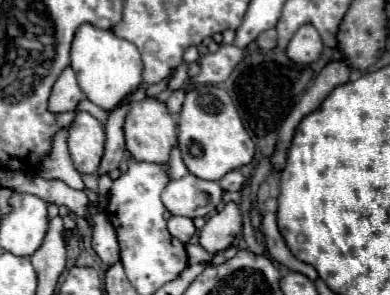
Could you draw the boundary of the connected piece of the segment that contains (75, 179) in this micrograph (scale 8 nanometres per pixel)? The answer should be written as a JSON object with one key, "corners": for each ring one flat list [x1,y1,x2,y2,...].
{"corners":[[62,128,58,132,56,140,54,140,54,146,52,146,50,156,40,166,40,176,42,178,50,178,50,180,62,180,70,188,74,188,74,190,84,190,82,176,72,166,68,148,66,148,66,136,68,136,68,130]]}

